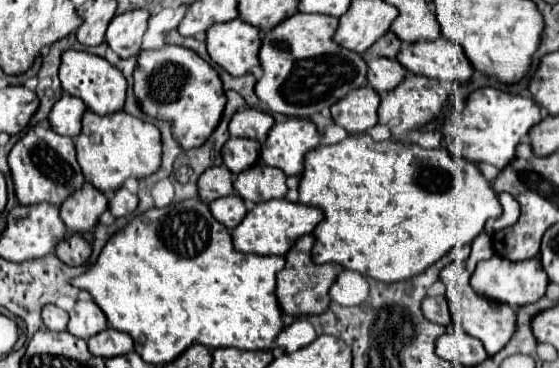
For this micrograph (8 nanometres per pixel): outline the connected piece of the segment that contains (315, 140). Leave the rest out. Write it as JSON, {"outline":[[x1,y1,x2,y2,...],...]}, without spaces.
{"outline":[[287,119,271,127,261,147,261,159,269,167,279,167,285,175,301,175,303,157,319,145,319,131,309,119]]}

